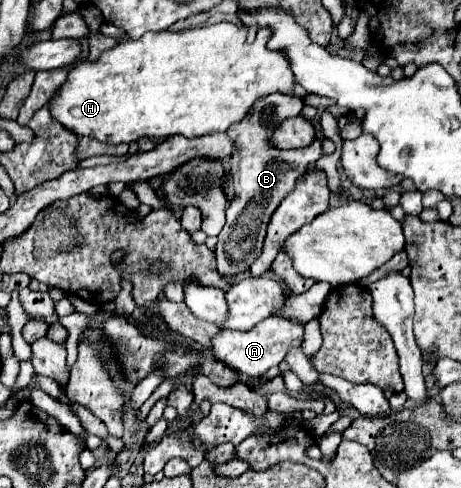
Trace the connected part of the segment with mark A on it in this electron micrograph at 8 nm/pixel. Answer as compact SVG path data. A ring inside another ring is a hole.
M272 315L260 321L252 331L228 331L228 329L220 331L212 339L212 349L214 349L214 355L228 367L240 373L246 373L250 379L258 379L268 369L278 367L292 349L302 345L302 341L304 341L304 325L298 319Z

